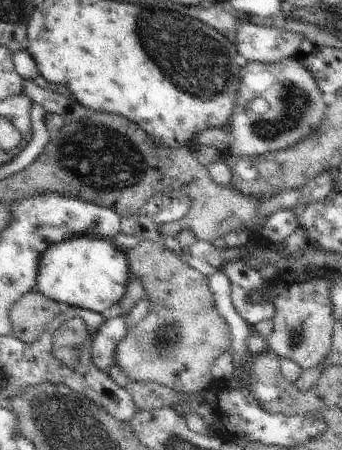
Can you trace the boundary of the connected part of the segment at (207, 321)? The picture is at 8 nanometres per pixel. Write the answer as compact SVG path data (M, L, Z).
M142 241L127 251L127 260L133 278L143 283L151 308L142 321L128 329L124 339L117 345L115 364L120 366L132 382L152 382L178 392L199 392L214 384L212 364L221 353L231 349L231 327L215 306L212 290L207 277L182 261L162 242Z

